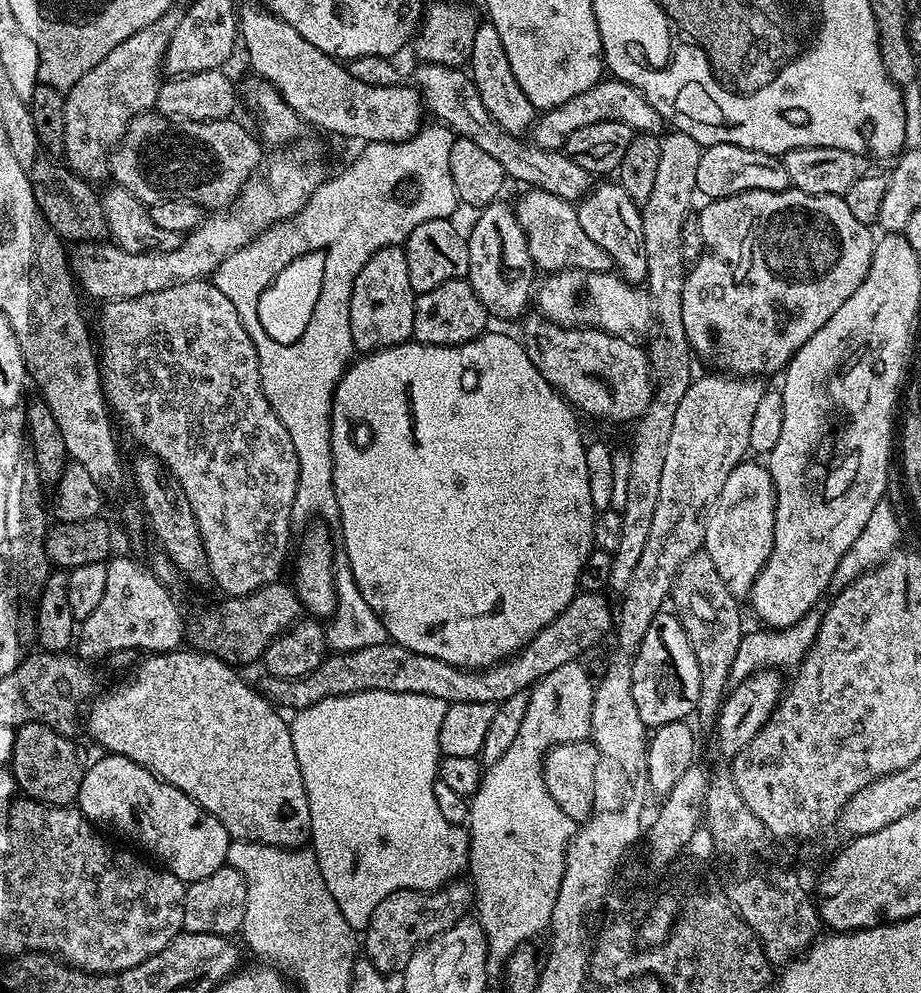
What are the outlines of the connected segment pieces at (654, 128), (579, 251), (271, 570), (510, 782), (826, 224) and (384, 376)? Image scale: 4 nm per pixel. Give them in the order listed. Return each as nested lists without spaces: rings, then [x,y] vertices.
[[[602,78],[597,84],[590,86],[590,90],[582,90],[582,94],[570,98],[570,102],[562,102],[556,108],[541,111],[530,129],[530,136],[540,148],[560,150],[563,149],[566,138],[574,134],[574,130],[582,130],[582,126],[594,126],[594,122],[622,122],[636,134],[660,134],[666,128],[666,122],[660,117],[658,110],[654,110],[654,106],[646,102],[638,89],[615,78]]]
[[[541,188],[525,191],[520,201],[515,201],[516,217],[528,239],[530,258],[536,263],[541,273],[551,274],[565,272],[573,268],[579,272],[612,272],[614,265],[610,254],[598,246],[582,230],[582,222],[578,222],[576,204],[571,200],[563,200]]]
[[[208,278],[191,280],[174,286],[166,286],[166,290],[154,290],[154,294],[142,294],[138,298],[113,300],[103,305],[104,313],[100,316],[100,336],[98,332],[98,359],[100,361],[100,381],[104,387],[104,396],[115,419],[137,440],[143,451],[157,456],[172,472],[172,477],[186,490],[186,498],[190,498],[190,510],[194,510],[194,518],[198,522],[198,530],[202,534],[202,542],[206,546],[206,554],[210,558],[210,570],[215,587],[224,591],[225,597],[245,596],[267,584],[275,584],[281,579],[280,571],[284,568],[284,559],[288,556],[288,543],[292,540],[292,507],[298,490],[298,453],[294,450],[294,442],[290,442],[290,434],[286,426],[274,414],[266,394],[262,390],[260,363],[254,350],[254,342],[250,334],[242,326],[238,318],[238,310],[234,310],[234,302],[218,290],[218,286]]]
[[[579,661],[558,666],[532,686],[528,695],[526,713],[518,735],[505,754],[487,765],[480,780],[479,790],[469,805],[468,874],[474,891],[474,904],[480,925],[487,936],[489,975],[503,973],[512,953],[524,942],[541,934],[551,925],[554,903],[565,872],[568,847],[577,829],[574,822],[550,796],[543,778],[546,753],[562,743],[587,739],[592,732],[593,694],[595,685]]]
[[[789,187],[784,192],[767,192],[766,190],[750,190],[739,192],[733,196],[727,196],[721,200],[708,200],[705,208],[698,213],[702,238],[704,239],[704,252],[698,258],[696,264],[687,269],[684,277],[684,289],[682,290],[682,326],[686,330],[686,338],[693,353],[700,356],[708,364],[713,364],[713,369],[733,376],[747,376],[749,378],[769,378],[775,374],[783,373],[788,363],[794,358],[794,354],[826,322],[830,322],[834,310],[862,286],[866,274],[870,270],[872,255],[876,249],[876,240],[872,236],[873,229],[867,224],[858,222],[854,214],[850,214],[850,206],[846,206],[843,196],[815,196],[800,192],[797,188]]]
[[[485,331],[484,335],[474,338],[465,344],[454,346],[434,346],[409,342],[393,348],[382,348],[379,352],[370,352],[353,359],[345,370],[344,376],[336,384],[336,393],[332,396],[332,425],[330,426],[330,446],[332,447],[332,489],[336,495],[335,507],[340,508],[340,536],[344,539],[344,552],[348,566],[354,574],[354,582],[358,590],[362,590],[362,598],[366,598],[366,606],[378,614],[382,626],[386,626],[389,637],[395,643],[406,646],[418,654],[430,654],[430,658],[442,658],[442,662],[450,662],[459,668],[490,668],[515,656],[521,648],[525,648],[566,606],[578,595],[580,568],[586,566],[586,558],[592,552],[594,538],[594,522],[598,510],[590,502],[590,474],[586,474],[586,440],[580,437],[580,424],[576,421],[577,413],[571,404],[556,389],[538,374],[534,362],[526,354],[523,343],[504,332]]]

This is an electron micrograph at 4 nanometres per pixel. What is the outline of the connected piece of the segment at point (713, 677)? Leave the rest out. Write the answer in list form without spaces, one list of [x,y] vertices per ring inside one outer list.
[[[701,550],[682,562],[682,570],[678,570],[672,583],[670,604],[674,615],[680,619],[682,630],[686,630],[690,650],[694,650],[694,658],[698,662],[695,715],[700,716],[702,723],[715,725],[724,697],[730,692],[734,654],[738,654],[740,640],[746,631],[746,625],[740,621],[741,601],[726,590],[726,582],[722,582],[718,570],[714,570],[714,562],[710,562],[708,555]]]

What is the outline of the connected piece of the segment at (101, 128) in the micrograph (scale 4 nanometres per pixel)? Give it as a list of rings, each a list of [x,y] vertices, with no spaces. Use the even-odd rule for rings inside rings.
[[[183,7],[169,8],[162,18],[150,22],[150,26],[130,34],[126,42],[118,42],[118,46],[114,46],[114,50],[110,50],[110,54],[98,62],[98,66],[82,74],[73,88],[67,89],[64,97],[66,138],[62,156],[77,176],[89,182],[109,179],[108,157],[124,137],[129,122],[156,107],[164,55],[183,17]]]

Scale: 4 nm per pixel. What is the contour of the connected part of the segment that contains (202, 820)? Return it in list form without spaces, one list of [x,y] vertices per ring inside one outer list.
[[[111,754],[101,757],[85,767],[76,795],[79,811],[93,825],[113,824],[146,851],[153,852],[167,871],[185,882],[210,878],[214,870],[225,867],[230,837],[214,814],[182,794],[182,790],[165,784],[149,768],[138,766],[138,762]]]

